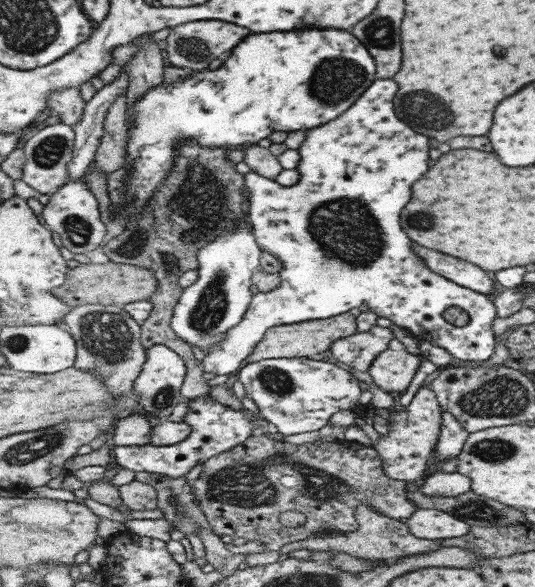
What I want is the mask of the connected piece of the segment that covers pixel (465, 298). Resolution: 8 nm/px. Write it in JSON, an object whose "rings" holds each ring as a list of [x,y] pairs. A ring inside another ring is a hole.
{"rings":[[[393,78],[389,79],[376,79],[366,93],[346,111],[345,114],[341,115],[337,119],[333,119],[321,127],[315,127],[307,131],[307,139],[305,143],[301,145],[298,153],[300,154],[300,160],[297,165],[297,170],[301,172],[301,179],[292,186],[285,186],[279,184],[277,181],[264,180],[255,171],[250,171],[246,174],[246,183],[250,191],[250,205],[249,205],[249,219],[253,222],[253,229],[255,237],[258,239],[259,247],[262,248],[262,252],[268,252],[271,256],[275,256],[276,259],[281,262],[282,270],[280,271],[280,277],[282,278],[281,284],[278,289],[269,293],[260,293],[254,295],[253,302],[249,309],[246,311],[244,321],[230,331],[226,341],[223,341],[221,345],[217,347],[211,347],[206,352],[203,359],[203,365],[205,371],[209,373],[215,373],[215,375],[229,375],[235,373],[237,369],[242,369],[245,365],[245,361],[250,357],[251,352],[259,345],[259,342],[266,337],[266,334],[274,326],[291,326],[292,324],[299,324],[302,322],[313,322],[315,320],[323,320],[330,318],[337,318],[341,315],[347,314],[351,309],[357,309],[357,307],[363,307],[367,305],[368,309],[374,311],[378,318],[389,319],[393,324],[398,327],[405,329],[406,331],[412,332],[415,336],[420,339],[425,339],[435,343],[437,347],[445,349],[448,353],[452,354],[454,358],[463,360],[464,362],[485,362],[487,358],[493,354],[493,331],[492,324],[495,320],[495,307],[493,303],[487,299],[487,295],[481,295],[481,292],[472,291],[469,287],[462,287],[439,275],[435,271],[432,271],[427,265],[426,261],[423,260],[423,256],[419,253],[415,253],[413,249],[413,241],[411,237],[405,233],[405,229],[401,227],[401,211],[407,207],[407,203],[411,201],[413,197],[413,189],[411,185],[415,185],[429,169],[429,151],[431,151],[431,141],[426,135],[417,133],[410,125],[399,119],[398,110],[395,107],[394,99],[398,97],[399,85],[393,81]],[[449,307],[459,307],[463,309],[469,316],[470,321],[464,327],[455,327],[451,325],[449,321],[445,321],[443,317],[443,311],[449,309]]]}

